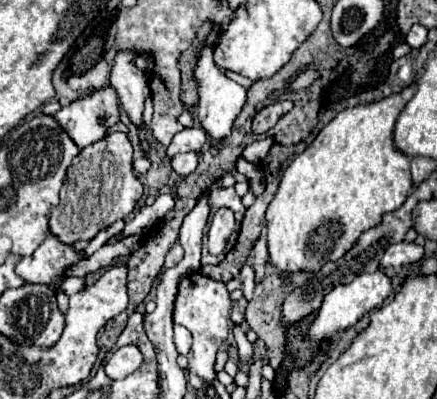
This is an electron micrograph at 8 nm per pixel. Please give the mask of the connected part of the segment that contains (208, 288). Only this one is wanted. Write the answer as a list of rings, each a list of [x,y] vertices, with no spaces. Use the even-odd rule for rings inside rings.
[[[195,272],[187,278],[183,278],[183,282],[179,284],[179,294],[175,300],[175,310],[173,310],[173,322],[183,324],[191,336],[193,336],[193,344],[191,350],[187,354],[187,370],[205,378],[205,380],[213,380],[215,378],[215,354],[219,350],[219,346],[227,340],[229,334],[229,312],[231,312],[231,298],[229,292],[225,288],[223,282],[215,282],[207,276],[203,276],[201,272]]]

